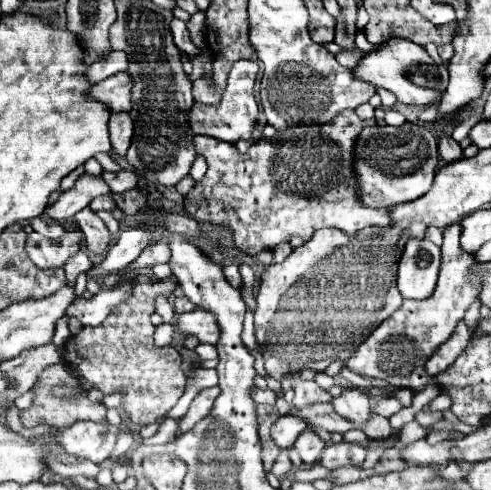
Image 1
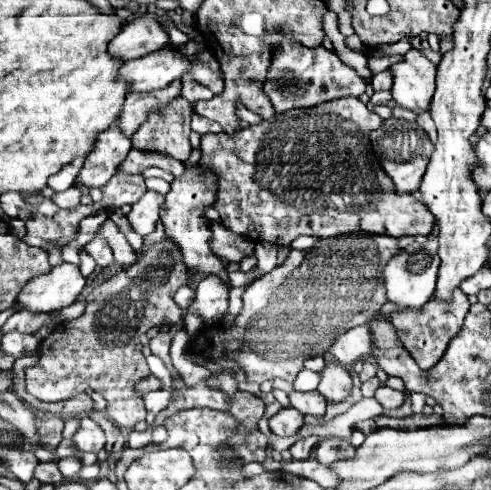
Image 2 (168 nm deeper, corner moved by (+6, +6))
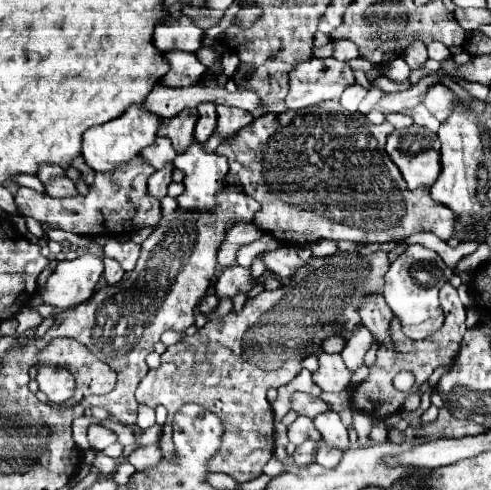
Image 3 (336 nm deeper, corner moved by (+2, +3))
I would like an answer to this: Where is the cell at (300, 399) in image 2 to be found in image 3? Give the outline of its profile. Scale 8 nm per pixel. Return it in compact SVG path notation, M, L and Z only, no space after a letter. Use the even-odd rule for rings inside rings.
M325 411L313 419L315 427L323 435L323 441L331 447L337 449L349 449L349 437L347 437L347 427L343 425L339 413L335 411Z

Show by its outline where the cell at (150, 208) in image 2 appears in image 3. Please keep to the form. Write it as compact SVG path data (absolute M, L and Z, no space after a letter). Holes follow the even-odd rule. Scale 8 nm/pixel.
M163 167L161 171L155 171L149 177L149 197L153 199L163 199L167 195L167 185L171 183L171 171L173 167Z

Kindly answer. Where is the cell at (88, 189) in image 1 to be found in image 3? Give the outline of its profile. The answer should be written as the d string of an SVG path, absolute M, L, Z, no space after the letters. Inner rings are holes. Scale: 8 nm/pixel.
M141 105L129 107L129 111L121 115L121 119L113 119L109 123L103 123L101 127L91 127L89 131L85 131L81 153L93 171L111 173L117 165L131 161L133 157L139 155L143 147L153 143L157 127L159 119L155 115L147 115L147 111L141 111Z

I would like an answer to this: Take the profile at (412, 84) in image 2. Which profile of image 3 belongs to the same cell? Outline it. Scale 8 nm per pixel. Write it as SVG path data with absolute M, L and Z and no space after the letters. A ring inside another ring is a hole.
M435 83L427 87L423 105L441 121L445 115L449 115L449 99L453 99L453 91L441 83Z

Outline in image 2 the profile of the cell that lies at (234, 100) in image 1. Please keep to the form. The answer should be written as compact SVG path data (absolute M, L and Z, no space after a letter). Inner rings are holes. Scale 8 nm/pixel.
M193 114L193 122L191 122L191 128L195 130L195 132L199 132L199 134L219 134L219 132L223 132L223 128L217 124L217 122L211 122L211 120L207 120L207 118L203 118L203 116L197 116L197 114Z

